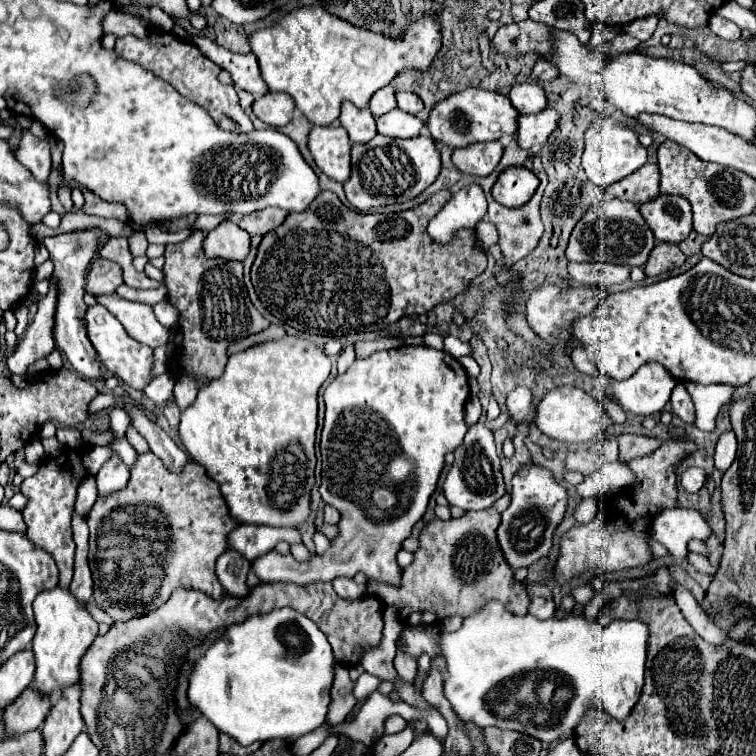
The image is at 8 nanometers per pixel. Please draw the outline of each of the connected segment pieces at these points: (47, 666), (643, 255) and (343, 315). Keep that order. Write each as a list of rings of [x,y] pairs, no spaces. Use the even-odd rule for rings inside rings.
[[[61,586],[53,590],[43,590],[33,602],[33,612],[37,620],[37,634],[33,638],[37,672],[33,686],[45,696],[57,696],[63,688],[79,682],[79,662],[87,648],[93,644],[99,624],[93,620],[87,608]]]
[[[607,200],[591,206],[585,216],[575,224],[569,246],[567,260],[569,262],[611,262],[623,266],[643,266],[653,250],[653,232],[645,224],[639,206],[627,200]]]
[[[439,190],[429,200],[425,200],[423,204],[419,204],[411,210],[403,210],[403,212],[397,212],[397,214],[361,214],[361,212],[355,212],[355,210],[347,208],[333,192],[321,192],[307,206],[307,210],[303,210],[299,214],[289,214],[287,220],[279,228],[275,228],[275,232],[269,232],[267,236],[263,236],[263,240],[257,248],[253,268],[251,268],[251,282],[255,286],[255,292],[257,292],[259,300],[283,324],[287,324],[287,326],[291,326],[299,332],[325,334],[325,336],[335,336],[335,338],[345,336],[345,334],[357,334],[357,332],[377,332],[379,328],[385,328],[385,326],[397,322],[403,316],[419,316],[423,312],[429,312],[433,306],[437,306],[441,302],[447,302],[453,296],[465,292],[469,282],[487,268],[487,256],[485,256],[485,252],[477,250],[473,246],[473,232],[471,230],[459,230],[449,244],[439,244],[439,242],[431,240],[431,236],[427,234],[429,220],[439,212],[439,204],[445,204],[449,198],[451,198],[449,190]]]

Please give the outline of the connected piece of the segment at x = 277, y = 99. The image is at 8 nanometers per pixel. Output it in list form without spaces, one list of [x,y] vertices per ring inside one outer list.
[[[267,92],[265,96],[253,102],[253,114],[265,122],[267,126],[281,128],[291,120],[293,114],[293,98],[283,92]]]

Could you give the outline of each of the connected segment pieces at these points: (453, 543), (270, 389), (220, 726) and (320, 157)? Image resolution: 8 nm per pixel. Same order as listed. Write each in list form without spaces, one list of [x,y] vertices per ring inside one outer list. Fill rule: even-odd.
[[[495,506],[479,512],[467,512],[465,516],[451,518],[447,522],[435,518],[419,536],[421,548],[415,552],[413,564],[403,570],[401,588],[369,582],[367,594],[379,596],[383,604],[397,606],[399,616],[407,626],[435,624],[453,614],[467,618],[475,614],[483,602],[491,600],[499,600],[509,612],[525,616],[531,600],[525,592],[525,584],[513,578],[513,570],[507,566],[497,544],[495,528],[499,522],[501,512]],[[421,614],[427,614],[429,620],[421,620]]]
[[[286,335],[281,340],[271,340],[271,342],[261,342],[255,344],[243,352],[231,354],[229,362],[225,366],[225,372],[221,378],[209,382],[205,388],[199,388],[197,400],[181,412],[181,424],[179,424],[179,436],[181,442],[185,444],[189,456],[199,462],[207,474],[221,486],[221,494],[229,506],[231,516],[239,524],[267,524],[267,526],[297,526],[307,520],[309,516],[309,498],[311,498],[311,488],[315,482],[313,470],[315,470],[315,432],[317,432],[317,392],[321,384],[327,380],[331,370],[331,360],[327,354],[317,348],[313,342],[303,340],[303,337]]]
[[[279,608],[265,616],[251,616],[241,624],[229,626],[195,662],[189,676],[187,698],[189,704],[209,722],[213,722],[219,732],[229,734],[241,746],[253,744],[255,740],[265,742],[273,738],[295,742],[303,734],[319,728],[327,716],[327,706],[331,700],[329,690],[333,684],[333,662],[331,646],[319,626],[291,608]]]
[[[313,126],[309,134],[309,150],[315,164],[333,180],[345,182],[349,180],[349,152],[351,142],[347,132],[335,126]]]

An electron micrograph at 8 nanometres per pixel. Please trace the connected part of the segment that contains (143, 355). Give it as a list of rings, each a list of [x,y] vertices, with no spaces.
[[[101,304],[89,306],[85,312],[85,326],[87,326],[87,336],[101,360],[101,364],[113,372],[113,376],[117,376],[119,380],[123,380],[127,386],[135,388],[135,390],[143,390],[151,378],[153,378],[153,348],[139,344],[137,340],[129,338],[129,334],[125,332],[125,328],[121,326],[121,322],[111,316],[111,312],[107,308],[103,308]]]

